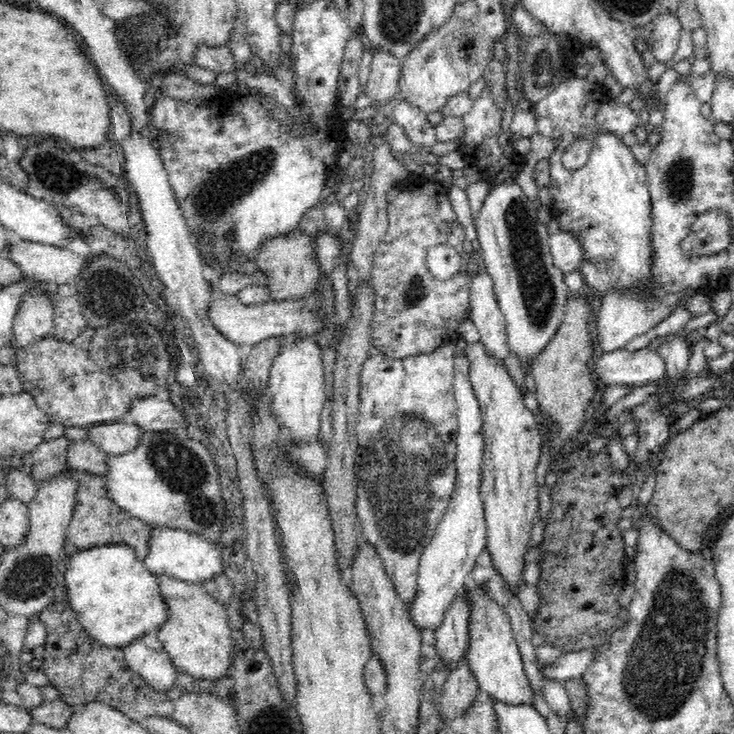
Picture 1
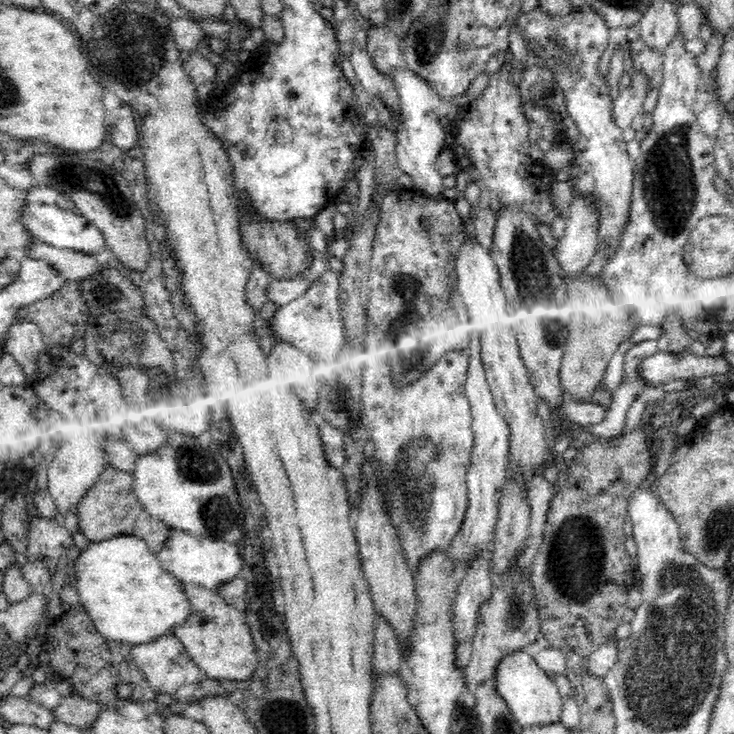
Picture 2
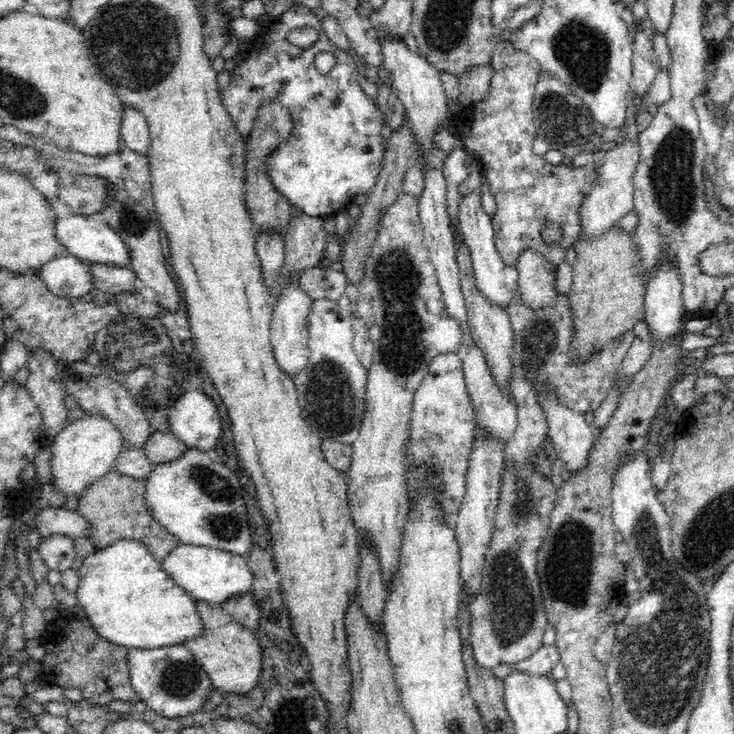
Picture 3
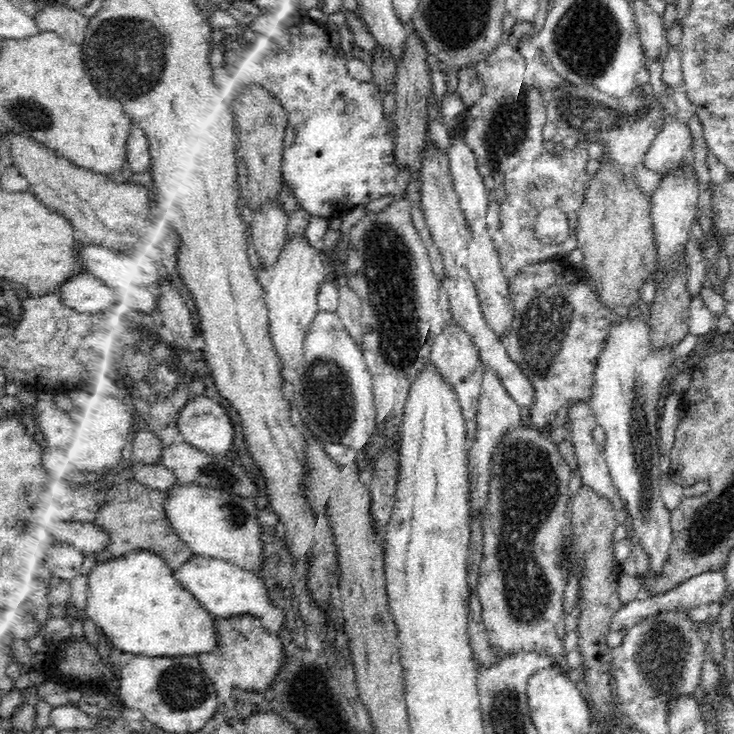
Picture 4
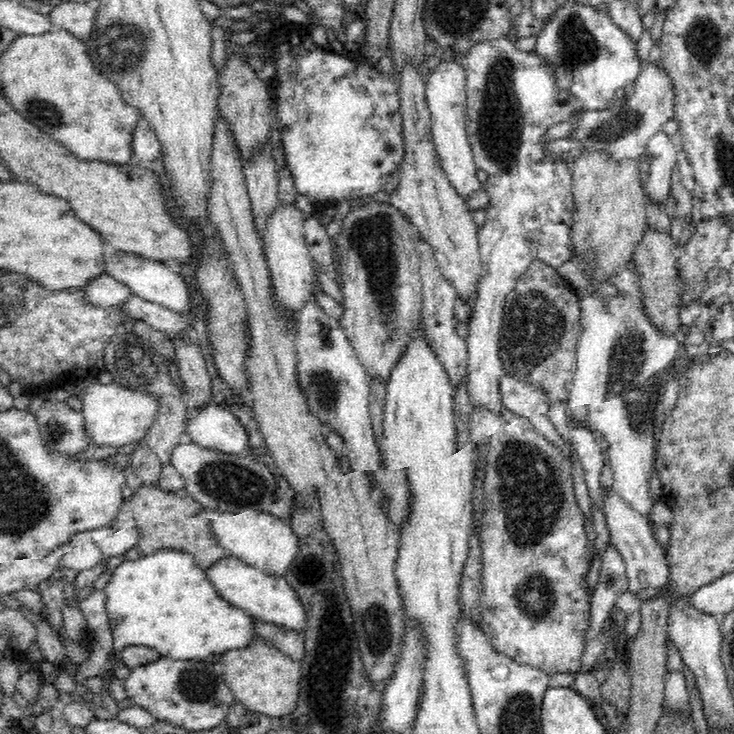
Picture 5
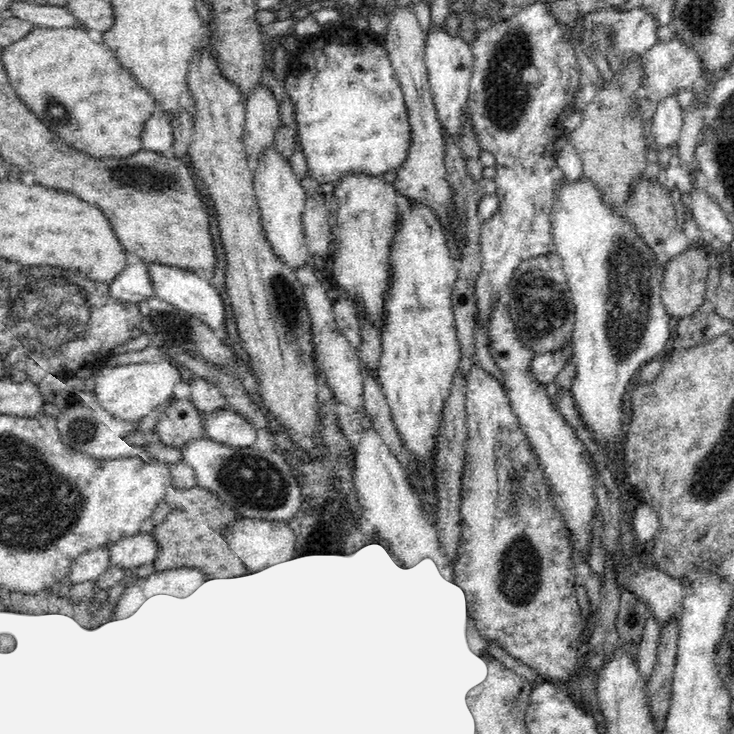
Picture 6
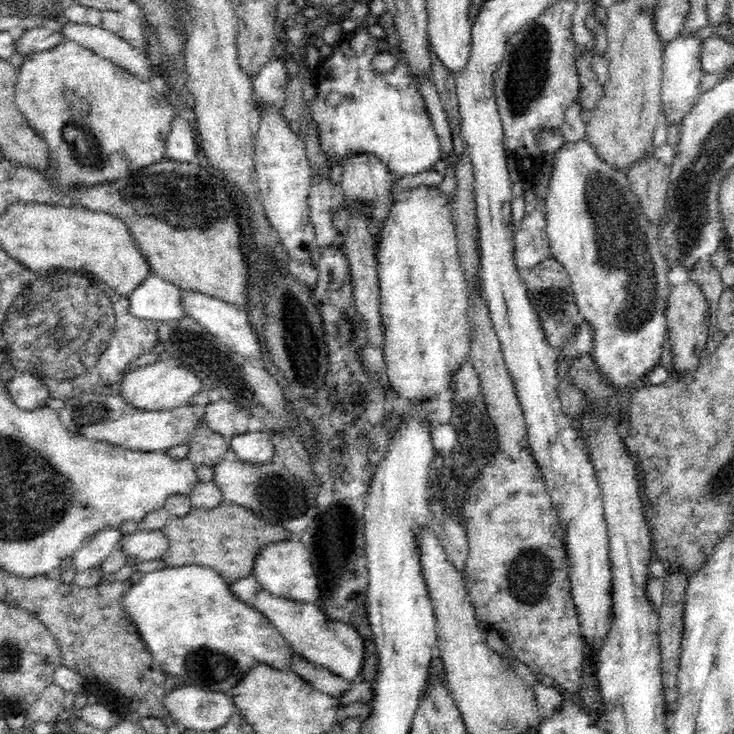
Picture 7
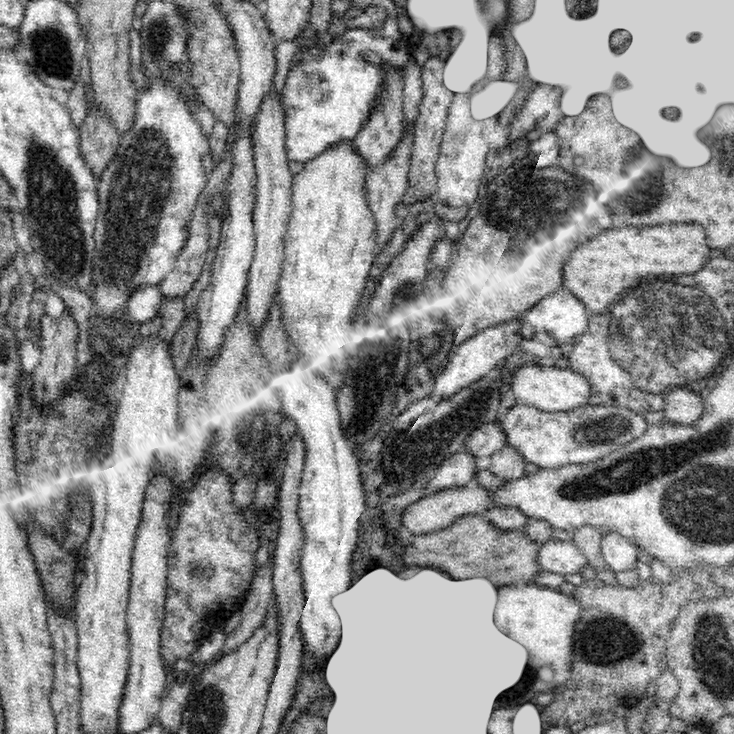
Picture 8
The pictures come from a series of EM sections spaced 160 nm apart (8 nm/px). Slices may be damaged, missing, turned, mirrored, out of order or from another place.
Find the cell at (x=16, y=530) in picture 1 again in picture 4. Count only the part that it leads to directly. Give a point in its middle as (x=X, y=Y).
(x=65, y=561)

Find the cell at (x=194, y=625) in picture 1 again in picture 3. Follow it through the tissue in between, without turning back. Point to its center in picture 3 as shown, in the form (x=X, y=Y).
(x=230, y=653)

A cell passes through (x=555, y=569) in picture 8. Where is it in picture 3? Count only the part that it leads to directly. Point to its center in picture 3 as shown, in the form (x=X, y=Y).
(x=51, y=521)

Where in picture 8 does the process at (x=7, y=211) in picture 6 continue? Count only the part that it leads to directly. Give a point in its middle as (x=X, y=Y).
(x=596, y=275)

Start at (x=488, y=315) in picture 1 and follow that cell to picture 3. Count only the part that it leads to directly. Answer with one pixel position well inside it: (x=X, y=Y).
(x=496, y=279)

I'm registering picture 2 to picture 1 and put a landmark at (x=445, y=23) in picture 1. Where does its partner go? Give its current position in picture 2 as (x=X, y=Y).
(x=441, y=33)

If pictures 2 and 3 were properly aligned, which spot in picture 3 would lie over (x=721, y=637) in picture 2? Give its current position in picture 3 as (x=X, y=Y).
(x=714, y=638)

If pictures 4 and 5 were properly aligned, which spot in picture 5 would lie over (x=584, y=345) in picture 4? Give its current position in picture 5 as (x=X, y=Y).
(x=568, y=361)

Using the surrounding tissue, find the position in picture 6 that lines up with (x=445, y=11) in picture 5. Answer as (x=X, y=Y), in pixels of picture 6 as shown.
(x=446, y=0)

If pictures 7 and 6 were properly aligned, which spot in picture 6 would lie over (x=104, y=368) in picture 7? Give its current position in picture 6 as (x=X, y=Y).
(x=95, y=359)

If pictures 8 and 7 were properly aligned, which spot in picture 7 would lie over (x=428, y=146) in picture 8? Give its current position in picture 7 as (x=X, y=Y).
(x=313, y=156)

